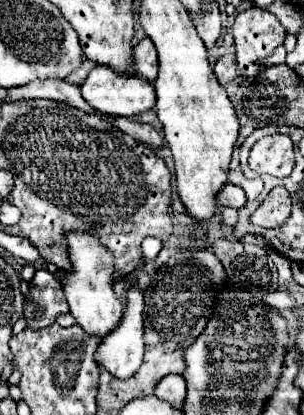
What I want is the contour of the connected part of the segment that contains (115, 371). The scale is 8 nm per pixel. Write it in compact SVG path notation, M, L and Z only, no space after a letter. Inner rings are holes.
M135 281L129 285L127 291L127 303L121 317L121 325L117 325L117 329L113 329L109 337L101 339L95 351L95 363L107 369L116 378L129 379L141 367L141 361L143 361L143 293Z

